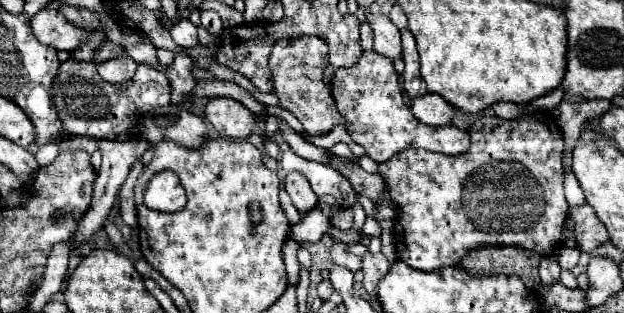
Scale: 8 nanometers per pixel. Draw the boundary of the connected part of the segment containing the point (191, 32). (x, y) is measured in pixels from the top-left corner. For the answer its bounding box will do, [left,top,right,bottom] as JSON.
[171,20,197,48]

